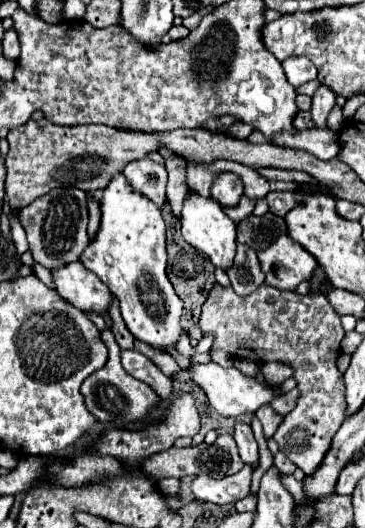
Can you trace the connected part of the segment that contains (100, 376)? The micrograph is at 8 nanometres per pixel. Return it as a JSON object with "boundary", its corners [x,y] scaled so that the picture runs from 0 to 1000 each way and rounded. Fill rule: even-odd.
{"boundary":[[[299,621],[277,625],[277,644],[299,659],[299,682],[277,701],[266,701],[266,708],[244,712],[227,723],[222,742],[233,746],[233,765],[244,769],[244,780],[255,788],[266,788],[277,799],[299,799],[299,803],[321,803],[321,807],[370,803],[386,792],[397,792],[414,780],[414,773],[430,773],[441,754],[397,723],[386,723],[386,720],[364,716],[353,705],[342,705],[342,697],[332,693],[332,678],[326,678],[332,659],[321,655],[315,636]]]}

